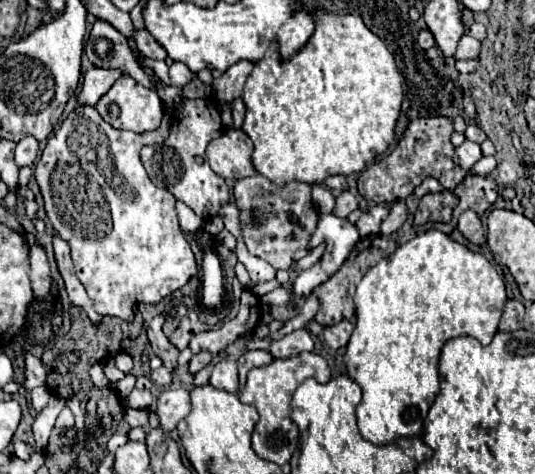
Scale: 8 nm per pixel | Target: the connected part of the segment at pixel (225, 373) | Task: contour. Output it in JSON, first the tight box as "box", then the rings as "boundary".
{"box":[210,343,244,393],"boundary":[[[230,343],[226,349],[226,359],[218,361],[212,369],[210,385],[230,393],[238,393],[238,359],[244,355],[240,343]]]}

